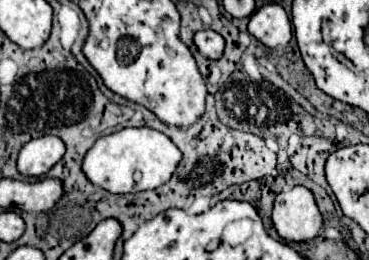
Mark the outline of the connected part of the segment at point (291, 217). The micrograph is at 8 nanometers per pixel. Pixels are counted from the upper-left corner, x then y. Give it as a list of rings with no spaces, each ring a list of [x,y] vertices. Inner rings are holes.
[[[307,187],[281,191],[273,207],[273,225],[287,241],[309,241],[321,231],[323,219],[315,197]]]

